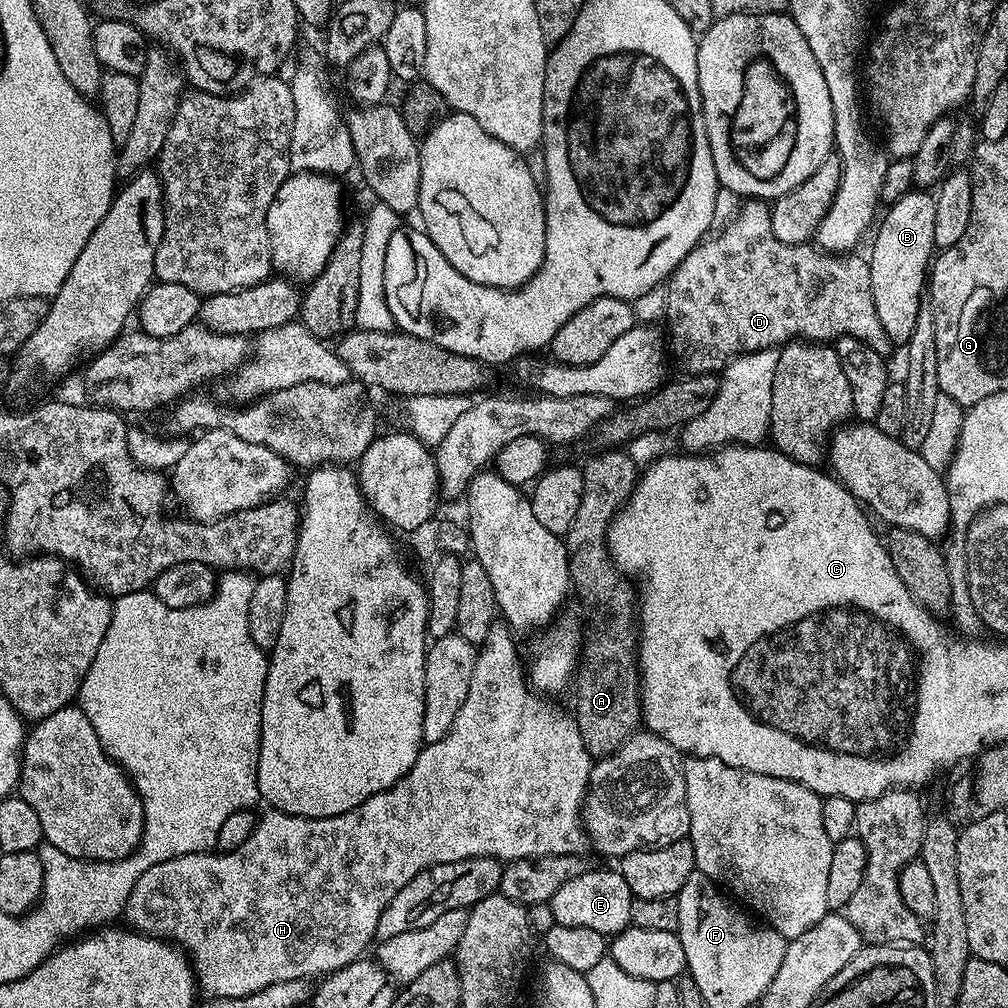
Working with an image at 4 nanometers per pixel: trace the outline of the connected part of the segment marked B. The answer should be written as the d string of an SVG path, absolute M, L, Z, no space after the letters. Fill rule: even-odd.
M913 190L895 200L887 209L884 221L883 216L879 221L880 229L879 224L875 229L872 256L867 257L874 310L878 310L878 322L882 322L882 330L886 330L896 346L907 345L926 296L930 265L937 251L934 242L935 209L936 197L928 190Z

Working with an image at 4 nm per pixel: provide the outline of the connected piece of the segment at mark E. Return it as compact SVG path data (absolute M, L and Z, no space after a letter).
M593 867L587 872L578 874L578 878L570 878L555 892L550 902L554 910L557 924L562 926L586 926L590 930L598 930L606 938L613 938L626 931L632 924L633 895L630 886L626 886L626 878L618 870L612 872L608 868Z

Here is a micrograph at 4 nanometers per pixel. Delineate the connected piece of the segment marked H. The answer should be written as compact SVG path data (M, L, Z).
M498 622L490 626L490 634L486 634L476 653L474 670L470 674L470 691L466 693L466 702L462 702L462 710L458 710L458 718L454 718L454 726L450 726L448 733L436 744L424 744L414 766L410 766L410 770L398 782L394 782L394 786L366 798L362 806L330 818L315 820L268 810L265 811L265 816L261 815L257 819L256 829L246 842L242 842L242 846L238 846L238 850L182 854L173 860L150 866L150 870L143 872L138 882L134 882L134 890L130 890L130 898L122 913L123 923L131 931L175 944L188 957L196 974L199 991L205 997L218 1000L242 998L258 990L266 990L266 986L274 986L278 982L311 981L312 976L323 978L329 972L336 972L342 966L361 959L367 953L364 951L367 950L368 943L376 940L378 918L382 918L382 910L390 906L390 898L394 898L394 894L398 894L398 890L402 890L402 886L406 886L406 882L410 882L422 870L479 856L507 862L522 858L536 860L539 856L578 856L587 853L590 841L582 819L582 809L584 795L588 793L588 779L592 773L594 758L582 742L575 715L568 713L567 716L566 713L559 712L554 705L544 701L547 699L541 693L533 689L526 675L525 661L524 664L520 661L520 648L516 645L515 638L517 639L513 629L509 628L507 623Z

